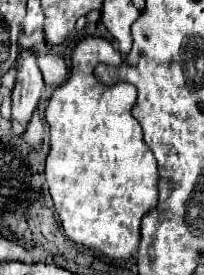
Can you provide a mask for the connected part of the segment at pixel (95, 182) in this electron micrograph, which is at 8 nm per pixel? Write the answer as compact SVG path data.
M98 35L84 37L72 49L72 67L66 83L54 89L46 107L46 121L50 125L50 153L46 157L46 183L52 195L56 213L60 217L64 235L78 245L98 249L110 259L130 259L140 243L140 219L156 207L158 195L158 169L156 159L142 139L142 127L132 117L132 105L136 101L136 87L118 81L104 85L94 77L98 63L120 65L122 55L110 41Z

